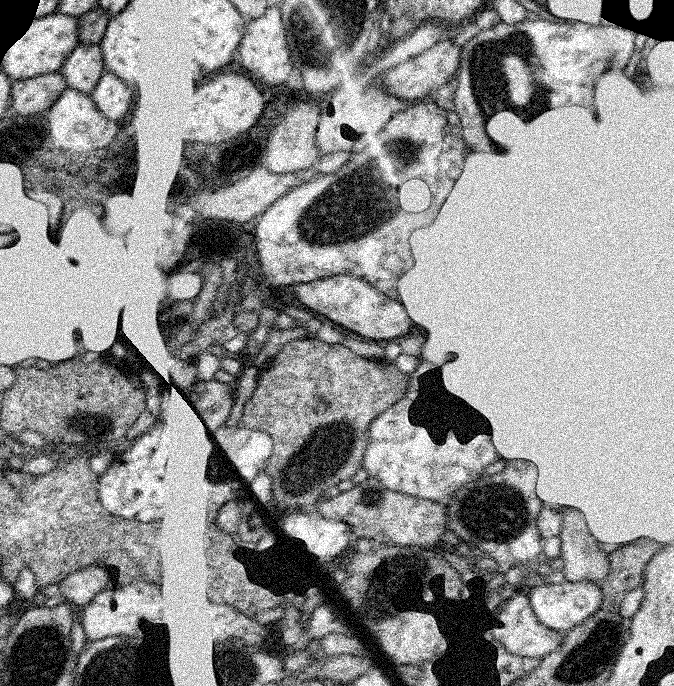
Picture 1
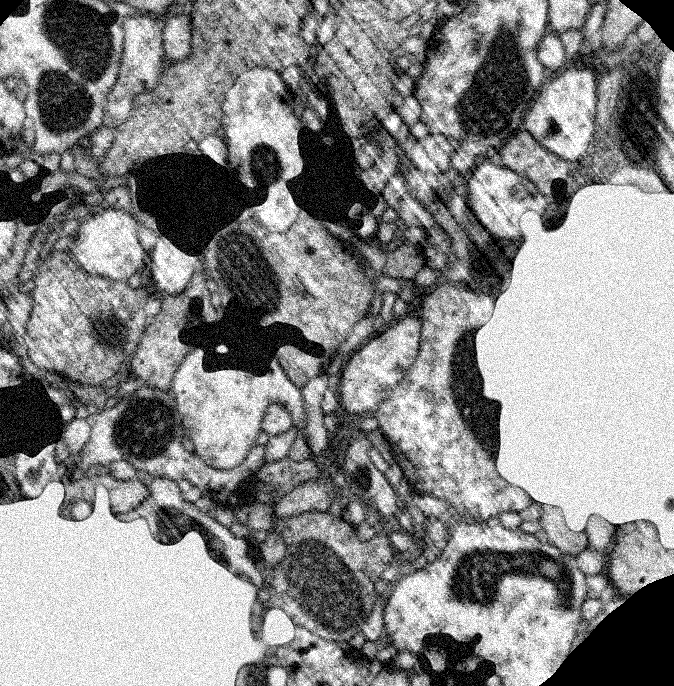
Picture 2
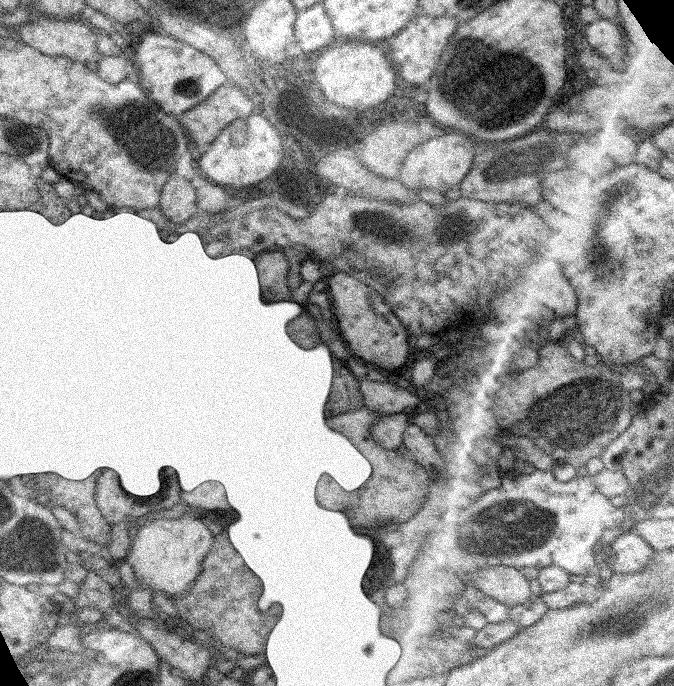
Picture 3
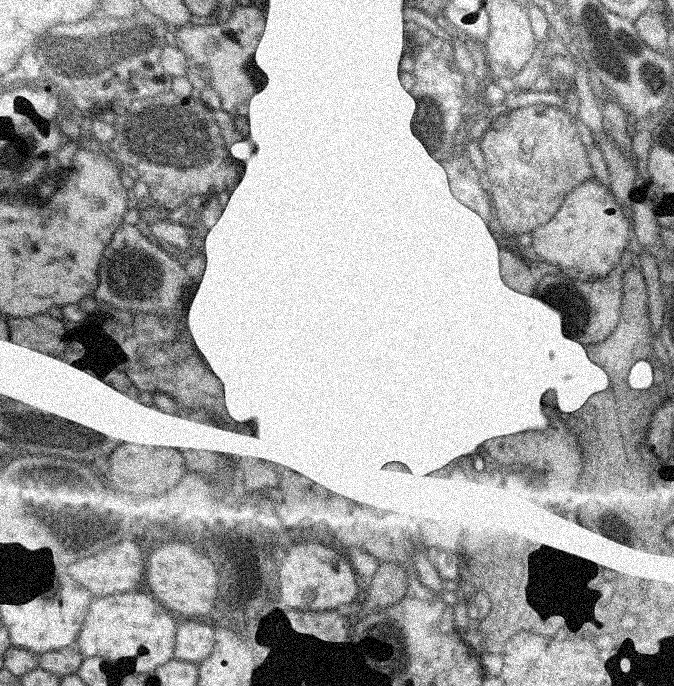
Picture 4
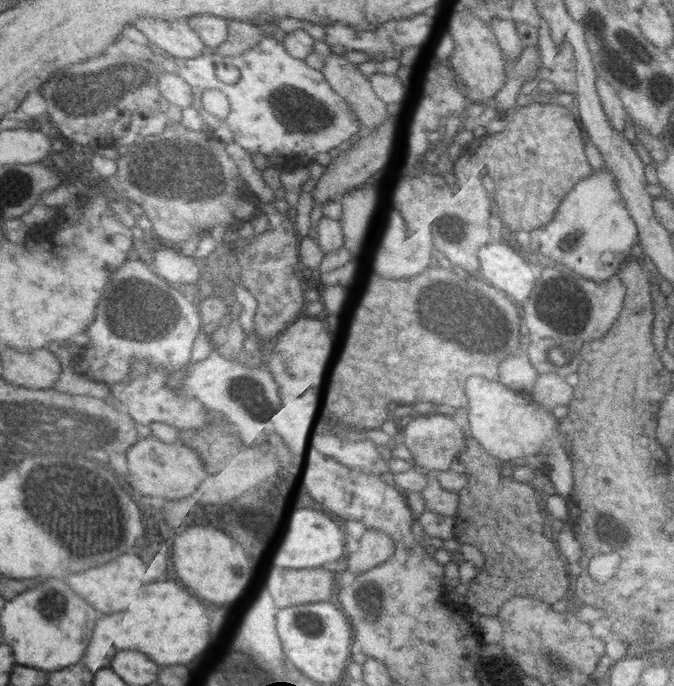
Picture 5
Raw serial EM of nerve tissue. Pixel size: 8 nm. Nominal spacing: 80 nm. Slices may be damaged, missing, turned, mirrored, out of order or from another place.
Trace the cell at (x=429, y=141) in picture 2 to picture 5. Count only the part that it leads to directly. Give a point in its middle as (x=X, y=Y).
(x=376, y=549)

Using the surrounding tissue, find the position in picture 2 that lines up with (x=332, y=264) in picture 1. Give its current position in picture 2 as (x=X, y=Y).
(x=432, y=356)

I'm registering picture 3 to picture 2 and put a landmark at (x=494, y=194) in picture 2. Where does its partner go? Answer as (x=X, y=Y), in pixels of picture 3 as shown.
(x=234, y=161)

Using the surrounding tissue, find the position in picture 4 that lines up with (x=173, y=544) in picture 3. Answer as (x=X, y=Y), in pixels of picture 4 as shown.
(x=569, y=243)

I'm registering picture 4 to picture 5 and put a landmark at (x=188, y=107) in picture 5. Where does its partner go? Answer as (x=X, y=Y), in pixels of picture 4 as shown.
(x=177, y=74)

